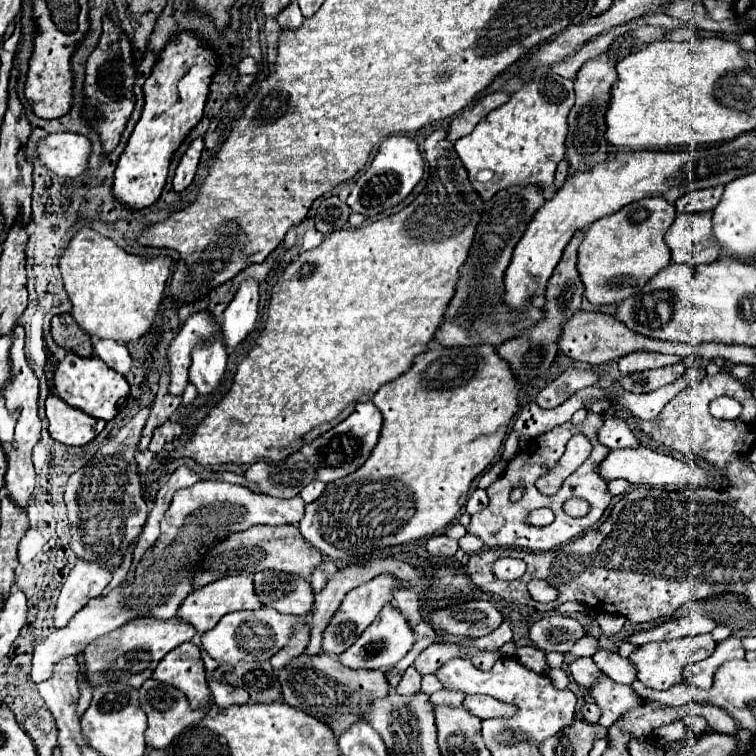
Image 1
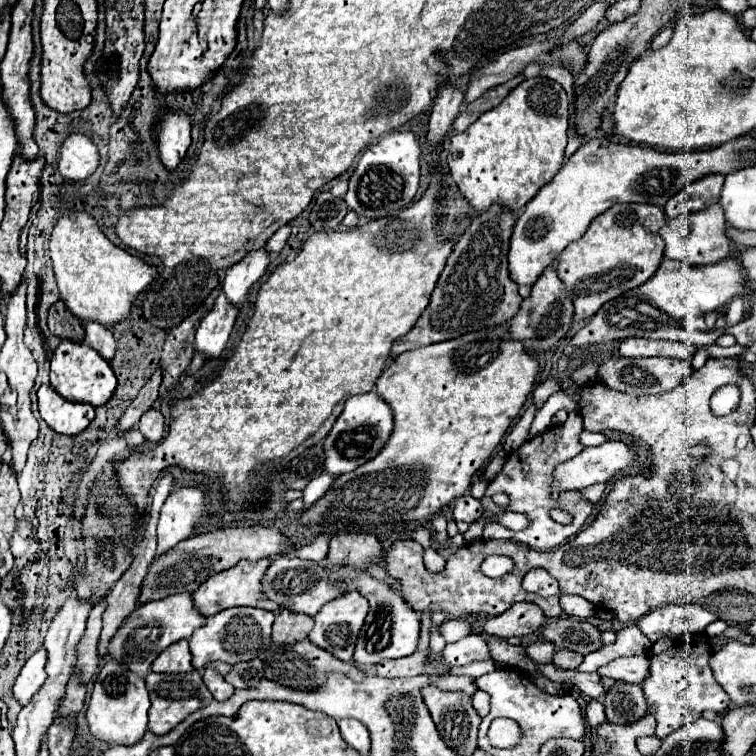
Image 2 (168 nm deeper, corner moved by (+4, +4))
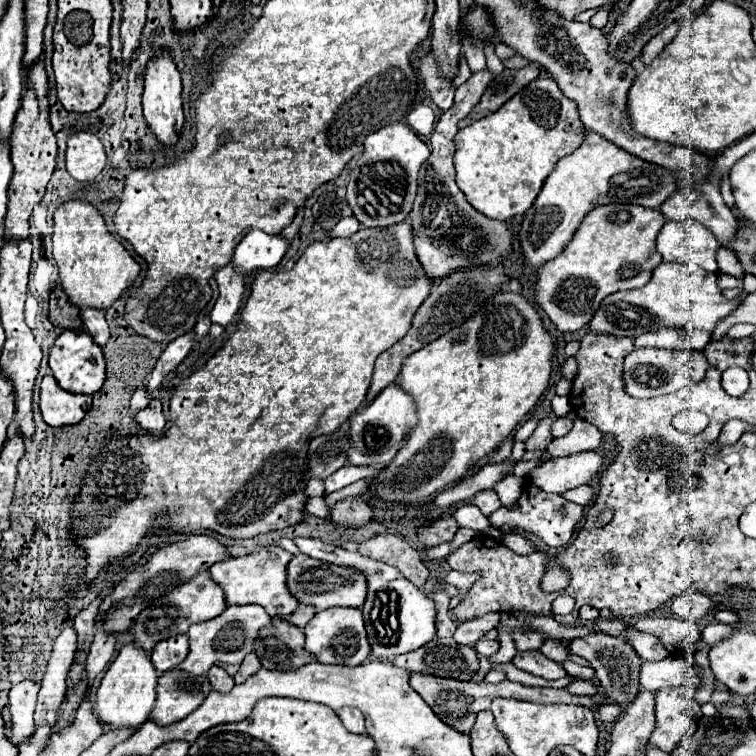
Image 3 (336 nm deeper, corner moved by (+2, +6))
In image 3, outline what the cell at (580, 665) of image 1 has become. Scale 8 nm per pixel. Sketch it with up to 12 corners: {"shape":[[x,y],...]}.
{"shape":[[554,638],[544,640],[540,652],[562,664],[570,660],[568,644]]}

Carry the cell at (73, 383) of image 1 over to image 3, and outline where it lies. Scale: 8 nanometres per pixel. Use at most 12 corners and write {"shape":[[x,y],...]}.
{"shape":[[64,330],[50,350],[56,382],[96,394],[106,380],[102,348]]}

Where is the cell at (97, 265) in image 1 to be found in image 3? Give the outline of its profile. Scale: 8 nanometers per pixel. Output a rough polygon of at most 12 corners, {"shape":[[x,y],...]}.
{"shape":[[82,200],[54,212],[60,284],[110,308],[140,264]]}

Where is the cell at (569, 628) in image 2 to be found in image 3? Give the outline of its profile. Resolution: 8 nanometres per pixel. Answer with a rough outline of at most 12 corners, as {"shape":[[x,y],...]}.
{"shape":[[622,638],[568,642],[622,708],[640,694],[640,656]]}

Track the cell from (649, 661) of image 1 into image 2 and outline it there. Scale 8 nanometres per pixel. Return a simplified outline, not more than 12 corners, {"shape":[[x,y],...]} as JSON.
{"shape":[[704,634],[662,638],[642,684],[664,740],[728,694]]}

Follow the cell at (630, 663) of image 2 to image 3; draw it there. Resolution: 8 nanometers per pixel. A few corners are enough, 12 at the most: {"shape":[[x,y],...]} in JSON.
{"shape":[[682,656],[642,660],[642,690],[694,684],[698,676]]}

